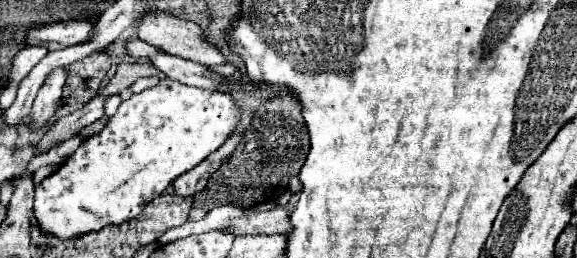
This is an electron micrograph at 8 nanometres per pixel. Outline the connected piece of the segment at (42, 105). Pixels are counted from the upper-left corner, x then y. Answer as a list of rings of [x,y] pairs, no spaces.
[[[56,68],[54,72],[50,72],[44,86],[38,90],[38,96],[36,96],[32,112],[30,112],[32,130],[44,128],[60,110],[64,80],[66,80],[66,68]]]

